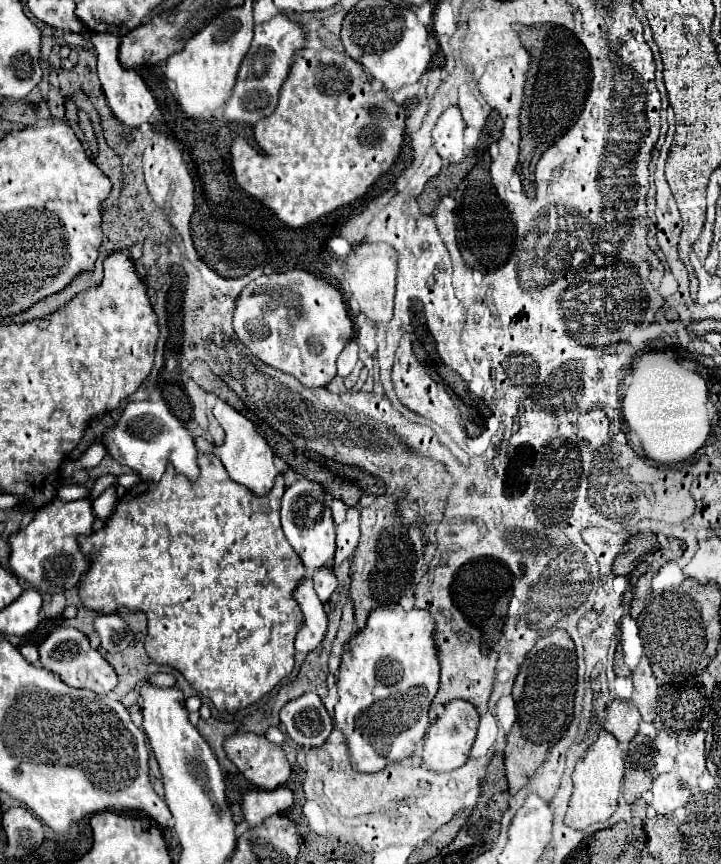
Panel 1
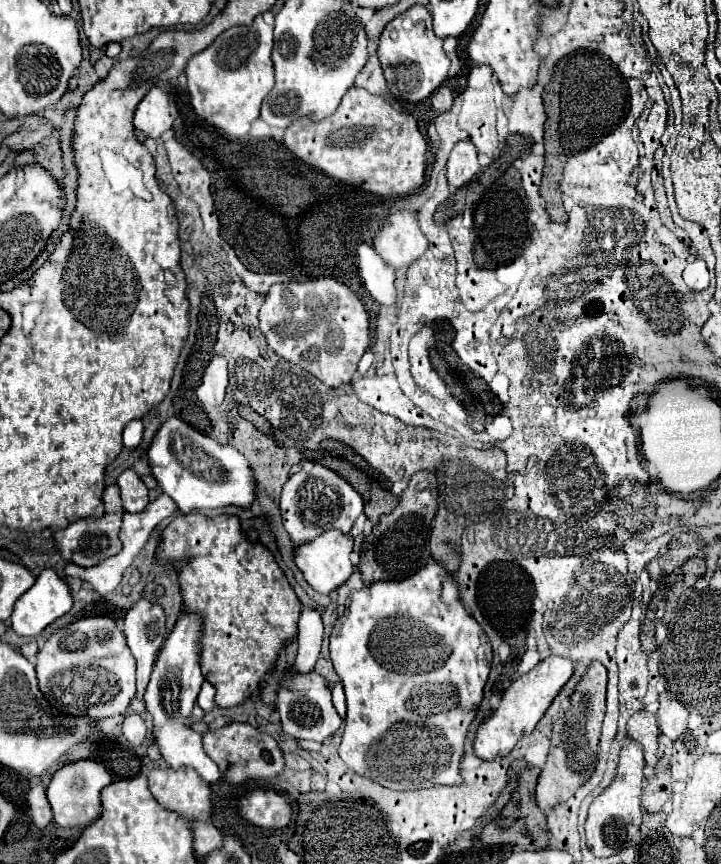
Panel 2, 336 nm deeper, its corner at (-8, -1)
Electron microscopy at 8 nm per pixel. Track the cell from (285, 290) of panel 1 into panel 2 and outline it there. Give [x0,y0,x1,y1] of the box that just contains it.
[259,278,369,386]

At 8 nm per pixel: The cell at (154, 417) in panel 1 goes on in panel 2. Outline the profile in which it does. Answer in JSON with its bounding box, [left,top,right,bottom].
[147,416,255,514]

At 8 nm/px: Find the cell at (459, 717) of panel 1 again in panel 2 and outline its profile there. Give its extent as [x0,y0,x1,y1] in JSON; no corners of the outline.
[473,658,573,760]

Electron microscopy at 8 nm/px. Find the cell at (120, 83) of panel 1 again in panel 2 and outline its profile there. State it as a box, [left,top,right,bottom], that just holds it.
[135,88,179,138]

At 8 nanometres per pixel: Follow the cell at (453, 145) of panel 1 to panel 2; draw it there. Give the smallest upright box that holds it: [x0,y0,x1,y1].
[447,140,479,188]

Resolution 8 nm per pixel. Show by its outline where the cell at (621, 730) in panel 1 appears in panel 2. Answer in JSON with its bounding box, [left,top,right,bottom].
[627,712,659,766]

